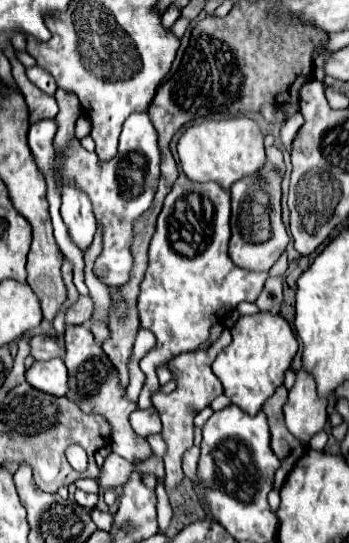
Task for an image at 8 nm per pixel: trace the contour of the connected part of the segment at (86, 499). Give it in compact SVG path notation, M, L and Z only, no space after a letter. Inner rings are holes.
M76 491L74 497L76 497L76 503L82 505L82 507L86 507L86 509L96 507L96 501L98 501L98 495L94 495L94 493L84 493L84 491Z

